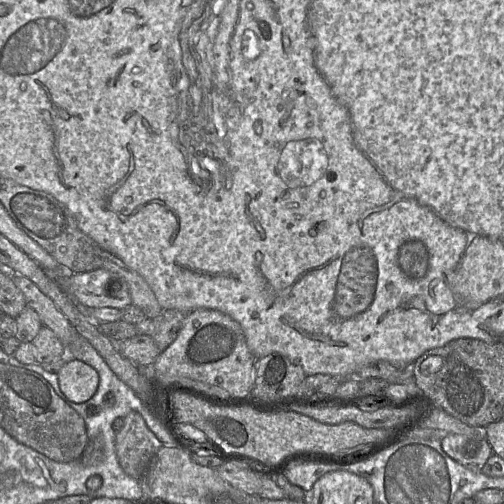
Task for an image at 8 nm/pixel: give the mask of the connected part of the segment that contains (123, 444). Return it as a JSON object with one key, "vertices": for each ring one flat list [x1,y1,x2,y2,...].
{"vertices":[[131,411,116,433,115,448,118,461,126,474,142,479,162,443,148,428,142,415]]}

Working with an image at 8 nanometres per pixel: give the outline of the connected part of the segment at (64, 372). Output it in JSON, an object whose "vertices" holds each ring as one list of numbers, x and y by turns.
{"vertices":[[68,356,68,361,58,371,62,392,75,403,91,399,99,385,99,374,89,364]]}

